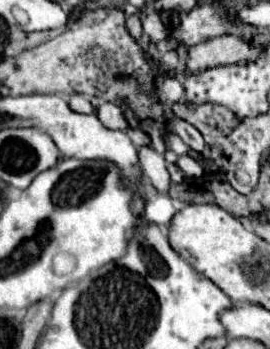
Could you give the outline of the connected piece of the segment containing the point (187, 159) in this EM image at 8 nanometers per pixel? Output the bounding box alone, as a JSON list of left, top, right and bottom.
[177,155,205,178]

